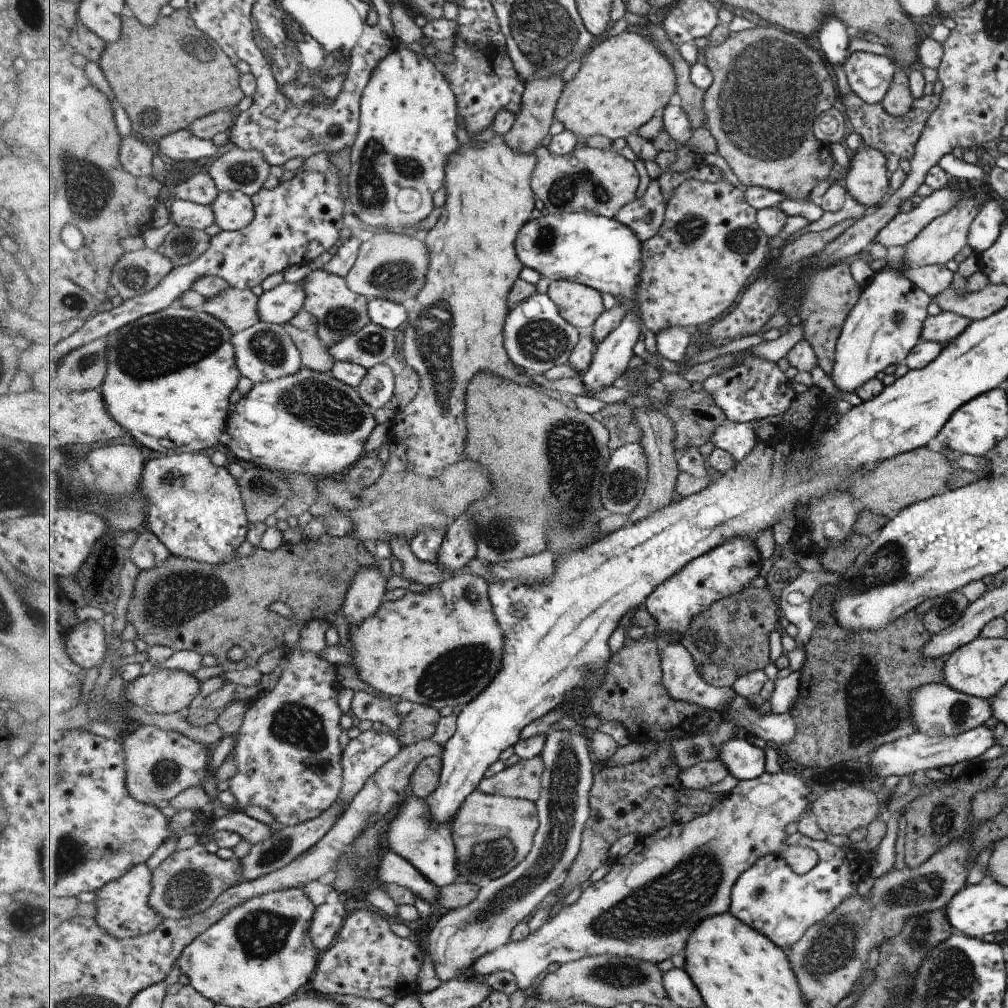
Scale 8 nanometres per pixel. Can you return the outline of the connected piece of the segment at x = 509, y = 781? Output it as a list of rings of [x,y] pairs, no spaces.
[[[541,754],[531,759],[520,759],[493,777],[485,778],[479,790],[485,794],[527,799],[536,803],[541,792],[541,776],[545,766]]]

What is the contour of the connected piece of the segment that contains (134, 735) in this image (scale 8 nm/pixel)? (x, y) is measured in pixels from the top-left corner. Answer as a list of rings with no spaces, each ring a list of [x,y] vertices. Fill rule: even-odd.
[[[139,725],[123,740],[123,768],[129,794],[145,804],[171,800],[191,787],[209,788],[213,772],[208,767],[214,746],[193,742],[183,734],[155,725]]]

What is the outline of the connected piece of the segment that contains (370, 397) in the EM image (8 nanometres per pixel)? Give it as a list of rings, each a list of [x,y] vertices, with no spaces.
[[[377,364],[368,369],[365,380],[358,386],[359,394],[373,410],[388,406],[396,388],[396,375],[391,366]]]

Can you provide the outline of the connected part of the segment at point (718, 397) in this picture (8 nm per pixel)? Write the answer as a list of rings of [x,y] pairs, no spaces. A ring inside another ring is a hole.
[[[747,351],[735,353],[736,363],[733,367],[706,378],[703,388],[713,396],[715,402],[725,410],[728,420],[735,422],[751,422],[767,416],[785,414],[793,404],[795,394],[793,380],[787,378],[776,362],[769,362],[755,354],[747,356]]]

